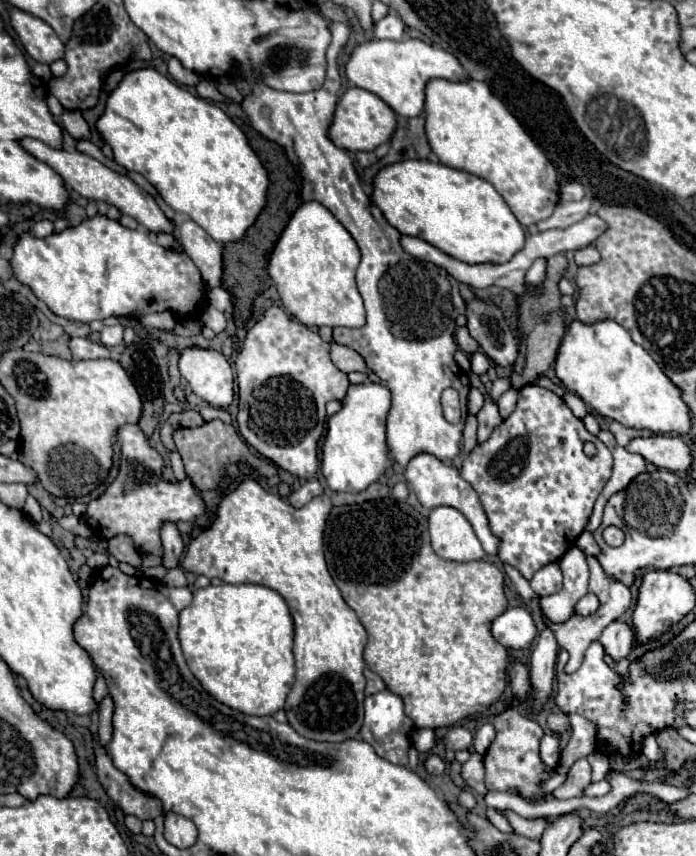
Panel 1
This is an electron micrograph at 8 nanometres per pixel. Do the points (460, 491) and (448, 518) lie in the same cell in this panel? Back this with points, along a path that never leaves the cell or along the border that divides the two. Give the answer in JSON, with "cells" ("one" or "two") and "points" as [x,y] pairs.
{"cells":"two","points":[[430,510],[436,507],[448,506],[460,511],[472,526],[476,537],[478,537],[484,551],[487,553],[487,557]]}

